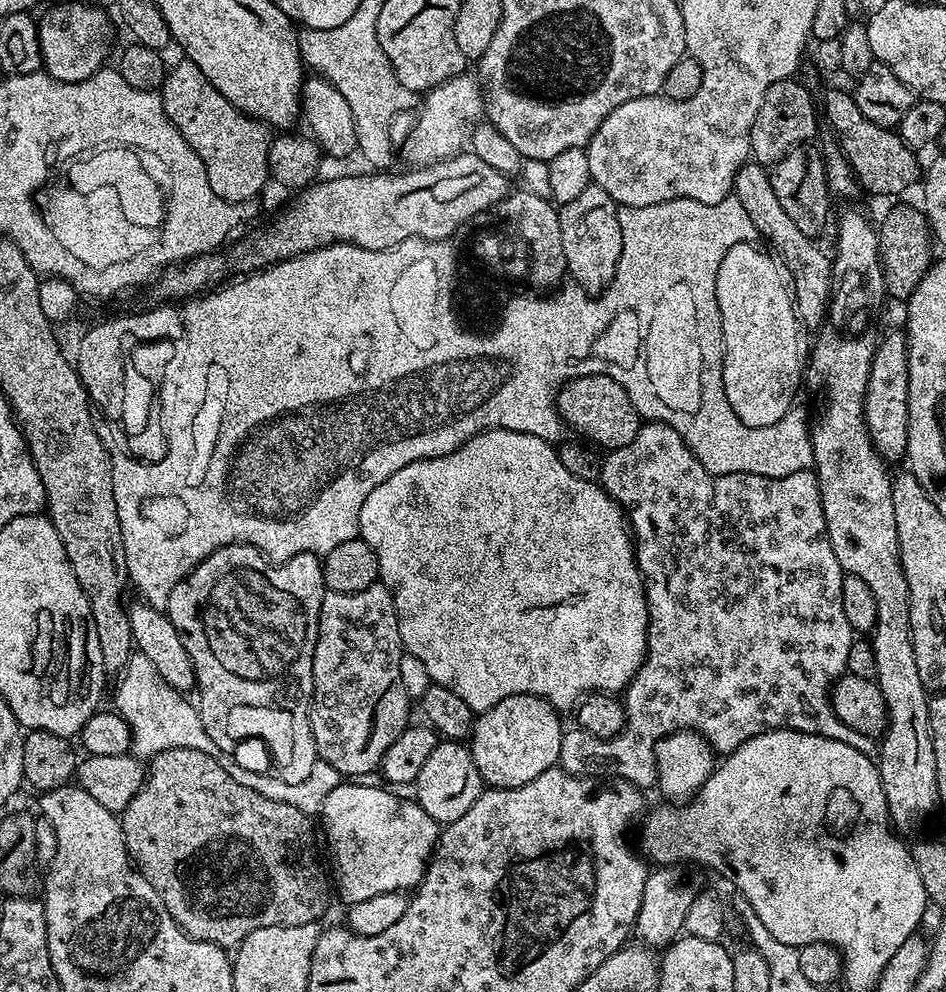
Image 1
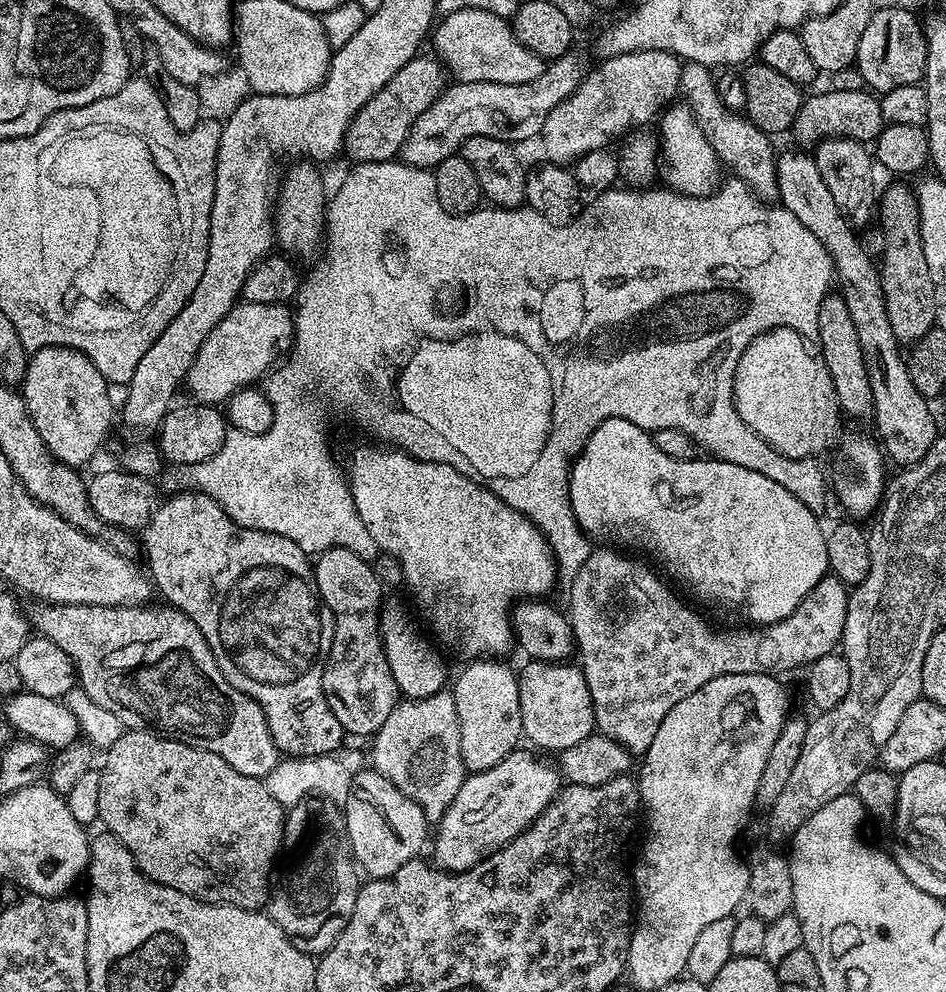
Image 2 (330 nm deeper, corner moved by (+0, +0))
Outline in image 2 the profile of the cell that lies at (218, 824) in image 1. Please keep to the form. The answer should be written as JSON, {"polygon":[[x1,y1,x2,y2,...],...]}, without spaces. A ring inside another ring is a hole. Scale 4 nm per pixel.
{"polygon":[[139,730,121,731,118,742,110,746,104,753,104,765,98,768,100,785,98,786,99,823,105,824,107,831,130,850,134,862,148,877,162,886,170,886,187,896,193,896,207,904,232,904,236,908,245,908,251,912,263,909,268,903,270,895,270,877,274,872,274,865,282,852,284,844,284,822,286,819,285,805,280,804,266,790,263,779,246,774,238,774,230,762,218,758,218,754,210,754,210,750,202,750,198,746,183,744,172,740,168,736,158,736,155,732,142,732]]}

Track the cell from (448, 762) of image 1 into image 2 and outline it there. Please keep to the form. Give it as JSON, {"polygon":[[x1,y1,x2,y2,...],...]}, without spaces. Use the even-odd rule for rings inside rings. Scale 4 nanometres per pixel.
{"polygon":[[481,658,465,663,460,677,450,684,460,723,460,757,469,773,498,766,502,758,517,751,516,743,521,743,524,734,518,672,504,662,500,658]]}

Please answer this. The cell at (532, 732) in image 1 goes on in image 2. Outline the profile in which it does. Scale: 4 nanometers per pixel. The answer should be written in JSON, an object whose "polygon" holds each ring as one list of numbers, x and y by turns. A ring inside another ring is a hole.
{"polygon":[[529,659,526,666,518,672,520,682,520,709,522,710,523,739,529,740,537,749,545,748,548,752,559,754,570,746,582,742,582,738,593,735,596,719,590,702,590,690,586,686,584,672,576,662,552,663,550,661]]}

